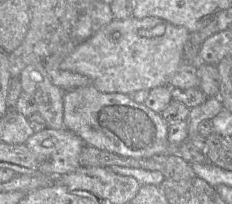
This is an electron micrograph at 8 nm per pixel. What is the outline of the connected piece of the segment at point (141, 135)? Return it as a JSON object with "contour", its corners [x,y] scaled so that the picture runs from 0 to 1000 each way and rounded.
{"contour":[[[397,412],[284,446],[272,471],[272,588],[284,627],[366,701],[534,770],[647,775],[664,760],[763,755],[772,716],[724,696],[724,608],[690,559],[586,505],[547,461],[440,456]]]}

